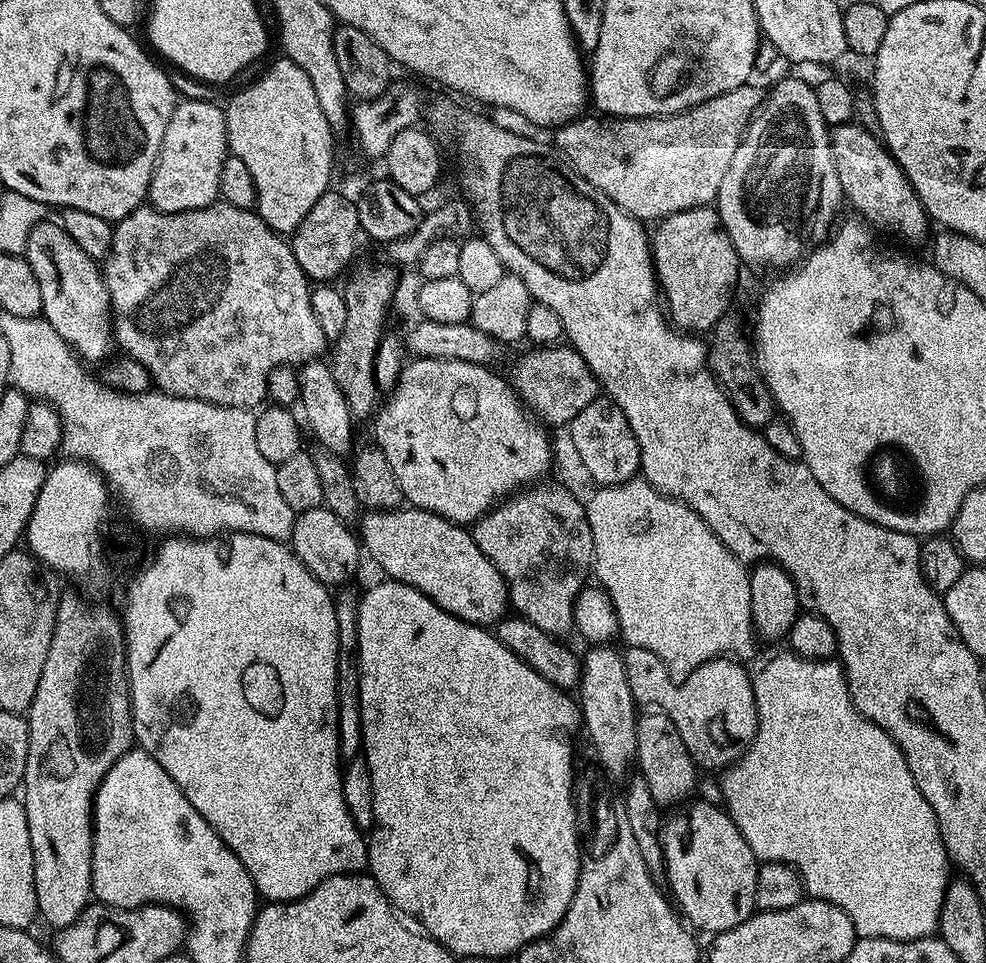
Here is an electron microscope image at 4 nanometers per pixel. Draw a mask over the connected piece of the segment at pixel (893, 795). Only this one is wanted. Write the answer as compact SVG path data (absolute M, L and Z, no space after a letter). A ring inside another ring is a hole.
M783 650L777 654L773 660L768 660L764 664L764 669L760 673L755 673L752 681L752 689L754 690L754 698L756 699L756 717L758 718L758 726L756 727L756 736L752 740L752 744L748 747L747 752L736 761L735 764L723 769L720 780L720 796L725 800L726 811L730 819L734 822L734 826L738 826L738 830L742 834L742 838L746 838L746 846L750 846L750 850L756 855L757 861L767 862L769 864L788 864L800 876L800 881L804 884L805 893L811 899L825 900L834 906L838 906L846 914L846 918L850 918L850 922L854 926L857 937L863 938L886 938L887 940L923 940L931 937L933 933L940 927L940 911L942 910L942 898L948 889L948 881L950 879L950 861L948 851L942 842L942 834L940 833L940 823L934 814L934 810L930 806L930 802L926 802L926 798L922 798L922 790L918 790L918 782L914 782L914 774L910 774L910 766L908 760L904 756L904 751L896 745L894 738L890 738L890 734L886 734L886 730L882 730L874 722L870 722L866 717L852 705L852 695L848 689L848 679L844 677L843 667L835 659L831 660L807 660L796 655L791 650Z

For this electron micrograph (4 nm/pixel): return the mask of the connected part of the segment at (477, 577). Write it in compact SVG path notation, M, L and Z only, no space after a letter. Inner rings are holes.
M401 506L393 508L390 512L365 511L359 517L358 540L363 551L384 571L383 575L389 580L397 580L430 598L442 610L454 614L458 619L465 620L468 624L481 626L495 626L504 619L510 608L508 587L498 574L494 562L478 550L471 531L459 524L452 524L433 512L421 508Z

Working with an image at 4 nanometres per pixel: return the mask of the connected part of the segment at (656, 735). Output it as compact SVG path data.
M648 710L636 717L636 758L639 775L643 776L646 786L650 786L650 794L654 794L657 805L676 804L679 800L687 801L696 788L696 772L698 766L682 742L682 734L678 734L678 726L670 722L665 712Z

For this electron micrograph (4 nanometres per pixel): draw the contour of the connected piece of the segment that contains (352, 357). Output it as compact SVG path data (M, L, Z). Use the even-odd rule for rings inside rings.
M387 262L379 263L364 264L361 268L351 269L352 277L349 278L348 285L343 285L342 288L346 298L346 322L342 334L338 334L330 348L334 382L338 382L338 390L342 392L342 398L346 398L346 406L357 421L366 419L368 415L369 419L378 404L375 354L380 340L386 336L384 319L387 318L388 307L396 296L397 269Z

